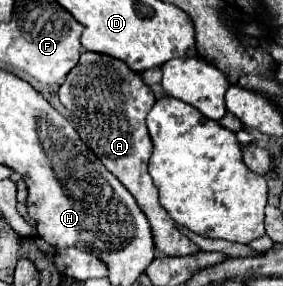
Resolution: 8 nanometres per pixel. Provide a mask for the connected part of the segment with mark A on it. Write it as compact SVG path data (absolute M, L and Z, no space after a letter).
M82 50L78 64L68 72L66 82L60 86L58 94L60 102L70 112L72 124L78 130L80 138L100 158L100 162L128 188L128 192L136 198L138 206L146 214L152 226L156 252L170 256L186 256L198 252L200 248L174 226L174 220L158 202L158 188L148 176L152 140L146 128L146 114L154 106L156 98L150 86L144 84L142 74L130 70L118 58Z

